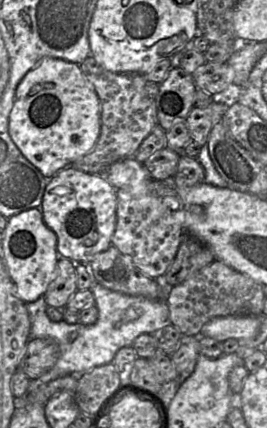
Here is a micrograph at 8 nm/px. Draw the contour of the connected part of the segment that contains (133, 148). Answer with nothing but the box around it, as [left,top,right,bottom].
[69,55,158,175]

